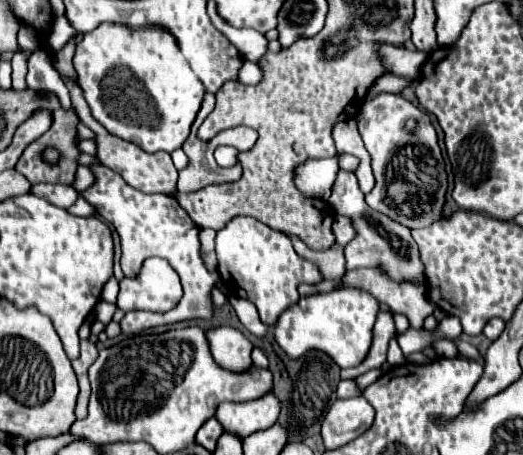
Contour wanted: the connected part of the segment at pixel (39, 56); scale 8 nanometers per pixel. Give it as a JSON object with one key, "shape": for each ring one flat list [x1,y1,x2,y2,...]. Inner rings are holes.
{"shape":[[37,49,29,57,29,73,27,73,29,89,37,93,53,93,65,111,71,109,69,91,63,85,57,69,51,63,51,57,45,49]]}

